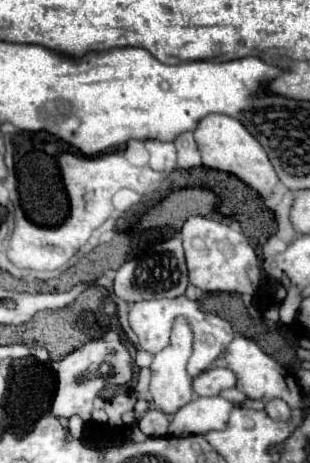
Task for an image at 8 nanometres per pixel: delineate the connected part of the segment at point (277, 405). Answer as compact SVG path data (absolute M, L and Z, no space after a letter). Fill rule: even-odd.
M271 400L265 404L265 412L267 416L271 416L273 420L283 420L287 422L291 418L291 408L283 402L283 400Z

